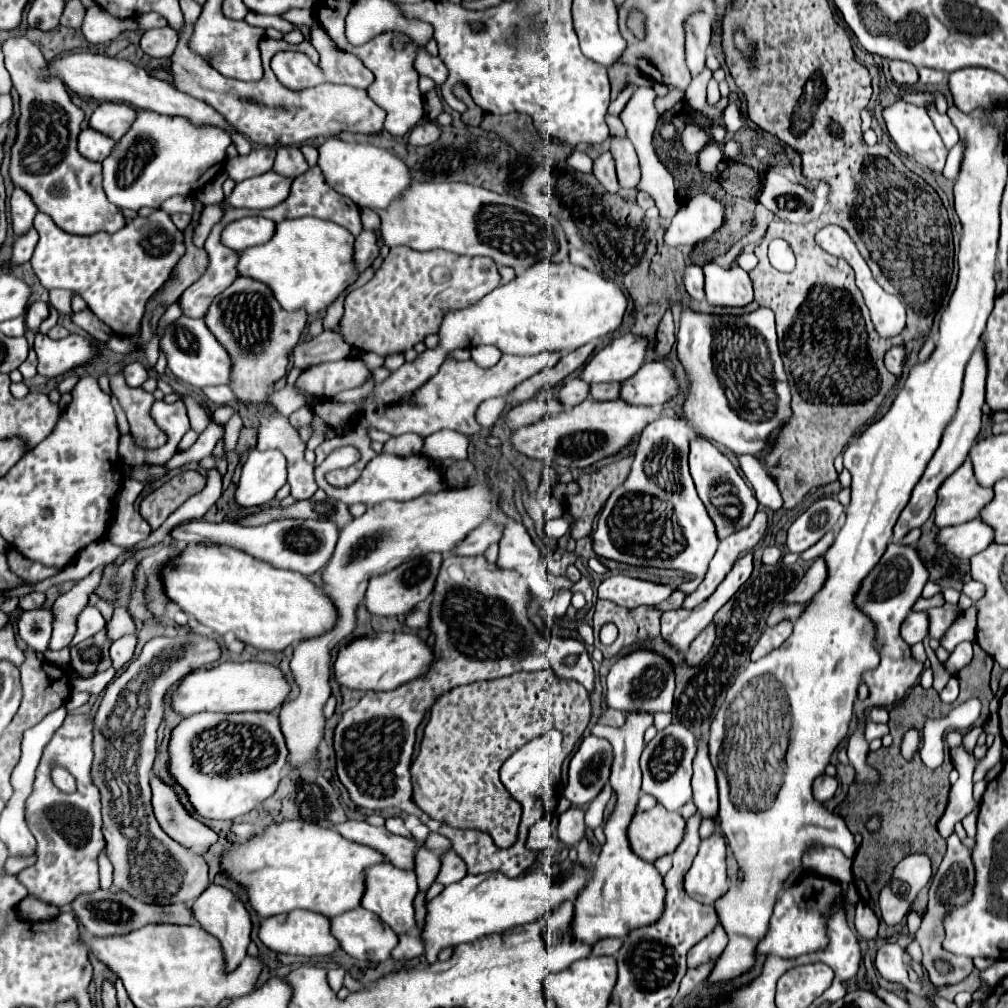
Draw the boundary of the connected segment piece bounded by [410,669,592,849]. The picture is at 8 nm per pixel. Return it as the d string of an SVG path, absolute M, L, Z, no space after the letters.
M546 669L546 671L538 671L538 673L516 673L516 675L502 677L502 679L478 681L478 683L472 683L472 685L456 687L456 689L452 689L450 693L446 693L444 697L440 697L440 701L436 701L436 705L434 705L434 707L432 707L432 711L430 711L430 719L428 719L426 729L424 729L424 739L422 739L420 755L414 759L412 769L410 769L410 771L412 771L412 781L414 781L414 803L416 803L424 813L428 813L432 819L440 819L440 821L444 821L444 823L448 823L448 825L452 825L452 827L474 827L474 829L484 829L484 831L494 839L494 843L496 843L498 847L508 849L508 847L512 847L512 845L516 843L516 839L518 839L520 803L518 803L518 801L514 801L514 799L510 797L510 793L504 789L504 785L500 785L500 775L498 775L498 771L500 771L502 763L506 761L506 757L510 757L512 753L516 753L516 751L518 751L522 745L526 745L528 741L532 741L532 739L536 739L536 737L540 737L540 735L544 735L544 733L548 733L548 731L553 731L554 729L560 731L560 735L562 735L562 747L560 747L560 749L552 749L552 751L554 751L555 758L524 757L524 775L530 775L530 769L534 771L534 763L536 763L538 759L544 759L544 763L548 763L548 769L544 767L546 777L544 777L544 781L542 781L541 800L542 797L559 797L560 793L556 791L558 787L560 787L561 783L561 767L563 761L571 753L572 749L574 749L576 741L584 735L584 731L586 731L586 727L588 727L590 717L592 717L592 705L590 705L590 697L588 697L586 689L584 689L578 681L556 679L556 677L554 677L554 673L552 673L550 669Z

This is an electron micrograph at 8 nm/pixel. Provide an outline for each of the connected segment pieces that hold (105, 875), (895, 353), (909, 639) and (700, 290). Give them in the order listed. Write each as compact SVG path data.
M106 847L98 855L98 865L100 865L100 887L110 889L112 887L112 863L106 855Z
M892 347L886 357L884 357L884 363L886 363L886 369L894 375L902 375L902 369L904 369L904 363L908 359L908 351L904 347Z
M910 613L900 627L900 635L908 645L916 645L918 641L922 641L928 635L926 613Z
M698 265L686 267L684 283L686 283L686 291L690 293L692 299L702 301L706 297L704 295L704 271L702 271L702 267L698 267Z

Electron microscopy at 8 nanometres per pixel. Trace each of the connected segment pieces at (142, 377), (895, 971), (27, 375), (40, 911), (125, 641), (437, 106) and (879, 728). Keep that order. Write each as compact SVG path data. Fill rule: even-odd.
M130 363L124 367L124 377L130 387L140 387L150 375L142 363Z
M886 943L876 953L878 973L892 983L908 983L908 971L902 959L902 947L898 943Z
M29 349L28 359L18 367L22 377L24 379L32 379L36 375L36 365L38 365L38 357L36 357L36 351L34 349Z
M28 895L24 901L20 901L20 905L24 905L24 909L28 909L28 919L36 921L36 919L54 919L58 915L58 909L54 905L42 903L38 899L34 899L32 895Z
M126 635L110 645L110 659L114 669L120 671L134 657L134 647L136 647L136 635Z
M434 88L425 95L426 117L428 116L428 119L433 120L442 112L444 112L442 101Z
M866 721L866 727L864 727L864 737L866 737L866 741L868 741L868 743L870 743L872 739L882 739L884 735L888 735L888 725L874 723L874 721Z

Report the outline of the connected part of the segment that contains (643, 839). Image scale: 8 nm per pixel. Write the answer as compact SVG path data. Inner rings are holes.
M662 805L650 811L636 811L628 825L628 841L632 851L654 863L658 857L672 853L682 841L684 819L680 813L670 813Z

